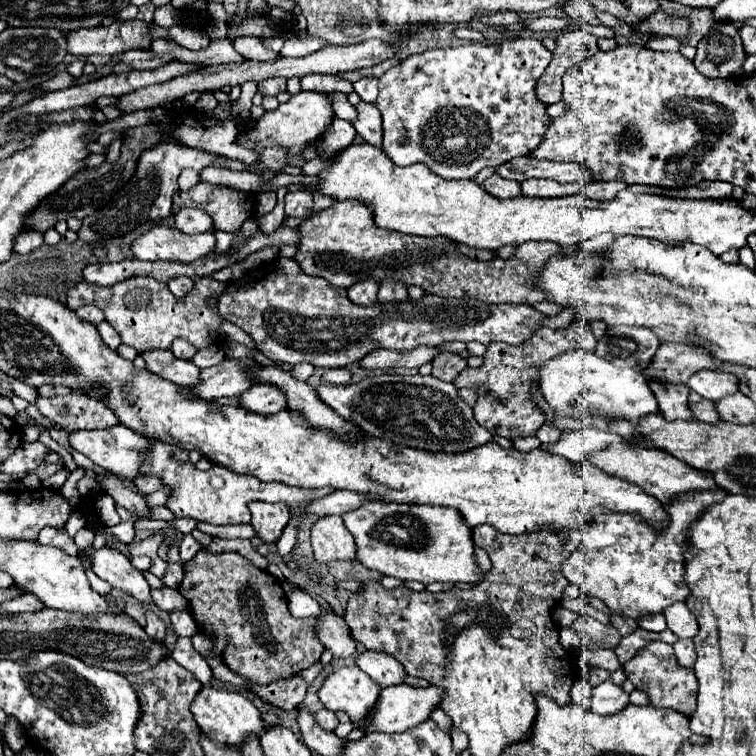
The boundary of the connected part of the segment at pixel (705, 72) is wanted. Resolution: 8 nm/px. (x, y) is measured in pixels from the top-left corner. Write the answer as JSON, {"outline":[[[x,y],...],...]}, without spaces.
{"outline":[[[716,24],[696,48],[694,66],[706,78],[734,78],[744,60],[738,28]]]}

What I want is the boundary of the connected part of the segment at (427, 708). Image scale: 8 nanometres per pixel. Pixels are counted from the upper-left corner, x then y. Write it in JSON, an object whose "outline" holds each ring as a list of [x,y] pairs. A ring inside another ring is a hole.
{"outline":[[[396,684],[396,686],[388,686],[380,692],[380,698],[376,702],[376,706],[370,710],[370,716],[366,716],[358,728],[362,728],[364,732],[386,732],[386,734],[394,734],[394,732],[406,732],[414,726],[418,726],[420,722],[430,718],[430,712],[440,706],[440,698],[442,698],[442,690],[428,686],[428,688],[414,688],[408,684]]]}

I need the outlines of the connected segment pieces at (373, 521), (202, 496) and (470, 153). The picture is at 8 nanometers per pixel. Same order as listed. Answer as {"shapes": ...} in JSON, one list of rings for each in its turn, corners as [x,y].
{"shapes":[[[[366,502],[360,508],[346,512],[346,530],[356,540],[356,562],[400,580],[432,582],[480,582],[480,572],[474,560],[472,530],[464,524],[456,508],[432,504],[386,504]]],[[[150,440],[150,446],[152,450],[140,464],[140,474],[158,476],[162,480],[162,486],[170,488],[166,508],[172,510],[176,518],[194,518],[198,522],[208,524],[248,524],[250,522],[248,502],[252,500],[286,502],[290,508],[294,508],[306,506],[314,498],[330,494],[326,492],[326,488],[322,488],[322,492],[306,492],[306,488],[286,488],[286,484],[262,484],[260,480],[254,480],[254,476],[238,476],[236,472],[230,472],[228,468],[222,466],[214,466],[202,472],[190,462],[186,450],[160,440]]],[[[516,38],[516,40],[506,40],[502,44],[466,44],[458,48],[436,48],[436,50],[426,50],[422,54],[412,54],[406,60],[402,60],[398,66],[390,68],[382,78],[380,78],[380,96],[378,96],[378,110],[382,114],[382,150],[384,154],[398,166],[410,166],[416,162],[426,164],[434,174],[446,180],[472,180],[484,166],[500,166],[508,162],[510,158],[516,156],[526,156],[530,154],[536,144],[542,142],[542,134],[546,132],[546,124],[550,122],[550,116],[546,114],[546,106],[542,106],[536,96],[534,96],[534,86],[542,72],[546,70],[548,62],[552,60],[552,54],[542,46],[540,40],[534,38]]]]}

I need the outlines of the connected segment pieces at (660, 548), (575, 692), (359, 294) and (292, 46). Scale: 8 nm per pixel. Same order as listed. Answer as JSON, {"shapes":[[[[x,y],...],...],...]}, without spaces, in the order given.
{"shapes":[[[[722,488],[674,496],[670,504],[664,504],[668,526],[662,530],[652,528],[640,514],[618,514],[596,508],[586,522],[584,540],[562,564],[562,572],[568,582],[600,598],[612,612],[620,612],[634,620],[642,614],[658,614],[670,604],[690,596],[684,582],[686,528],[706,506],[722,502],[724,496],[726,492]]],[[[580,678],[572,686],[572,700],[582,704],[582,706],[588,706],[590,704],[590,692],[592,692],[592,686],[588,684],[588,678]]],[[[362,280],[362,282],[356,282],[348,288],[348,298],[354,302],[354,304],[360,304],[360,306],[370,306],[376,302],[376,292],[378,292],[378,282],[374,280]]],[[[290,36],[290,38],[286,38],[284,48],[280,50],[280,56],[286,56],[286,58],[306,56],[306,54],[316,52],[318,48],[324,48],[324,46],[326,46],[326,44],[322,44],[322,40],[314,40],[314,38],[310,38],[310,36],[306,36],[306,38]]]]}

